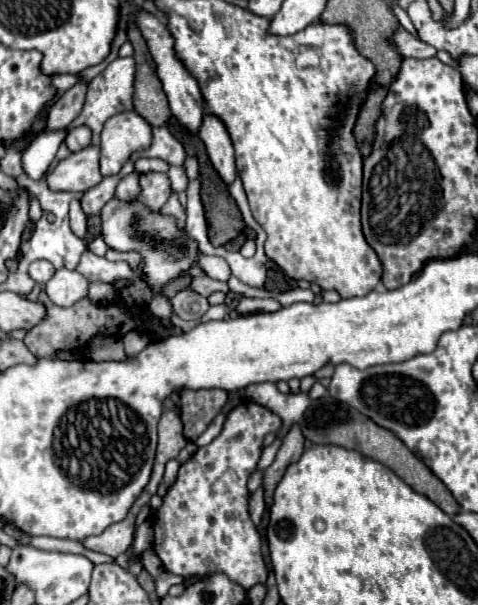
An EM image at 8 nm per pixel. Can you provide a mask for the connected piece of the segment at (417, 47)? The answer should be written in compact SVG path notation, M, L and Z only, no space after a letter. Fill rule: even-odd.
M399 27L399 31L393 35L393 43L397 45L399 53L403 57L415 57L415 59L427 59L427 57L435 57L437 49L415 39L413 35L409 35L403 27Z

